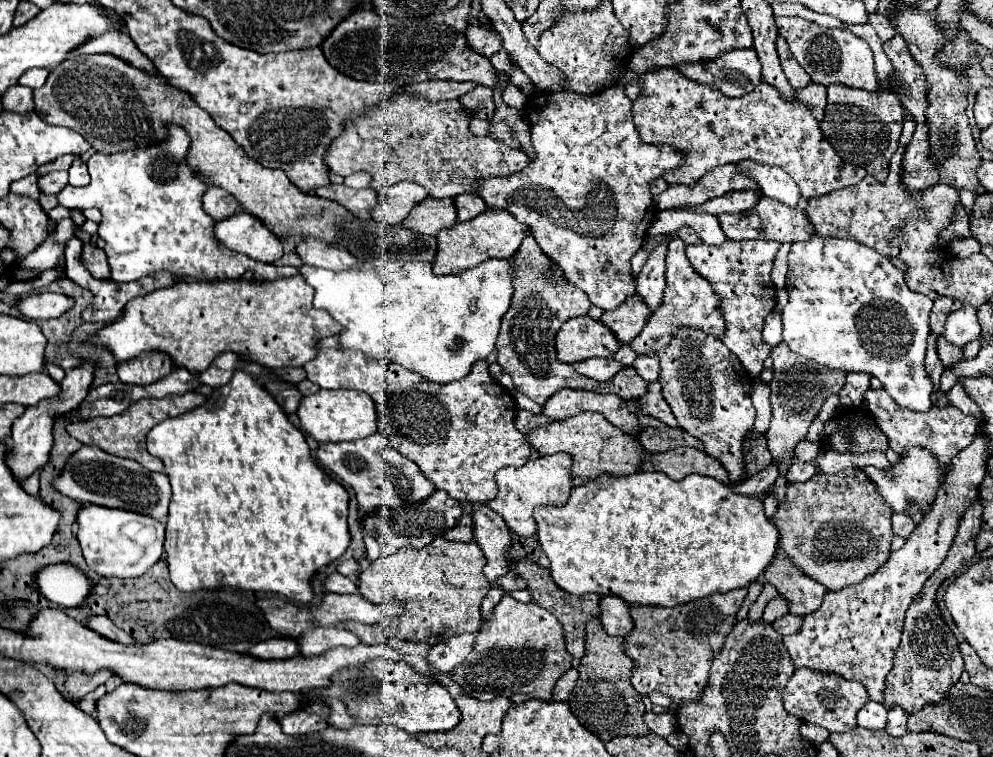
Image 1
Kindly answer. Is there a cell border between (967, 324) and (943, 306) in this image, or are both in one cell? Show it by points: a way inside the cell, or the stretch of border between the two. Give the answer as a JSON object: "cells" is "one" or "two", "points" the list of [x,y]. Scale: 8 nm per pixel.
{"cells":"two","points":[[943,335],[946,317],[951,312],[956,312],[958,309],[961,309],[962,303]]}

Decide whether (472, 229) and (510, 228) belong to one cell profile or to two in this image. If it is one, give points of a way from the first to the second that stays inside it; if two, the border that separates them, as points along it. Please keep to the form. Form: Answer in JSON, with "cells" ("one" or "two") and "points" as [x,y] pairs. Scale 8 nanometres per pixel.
{"cells":"one","points":[[479,227]]}

